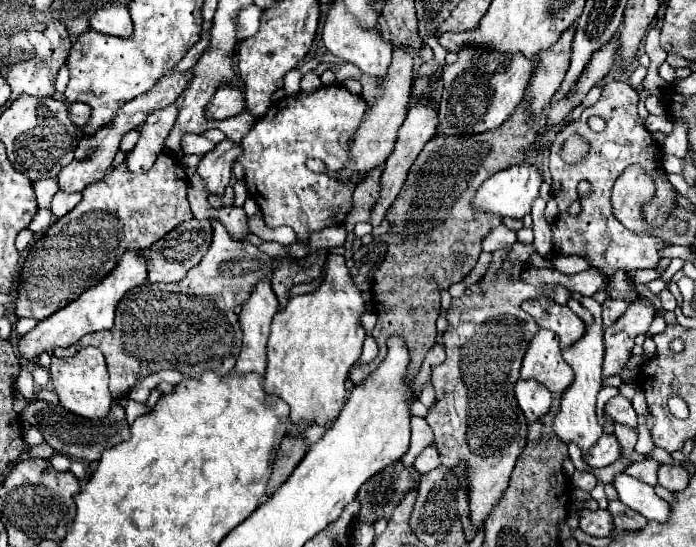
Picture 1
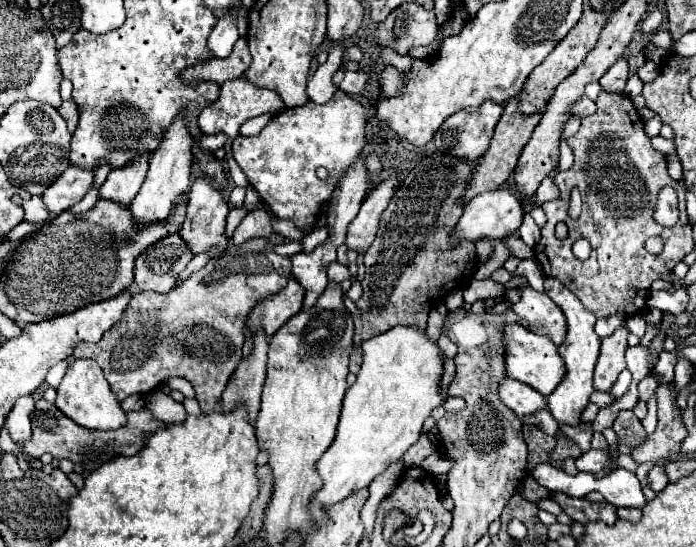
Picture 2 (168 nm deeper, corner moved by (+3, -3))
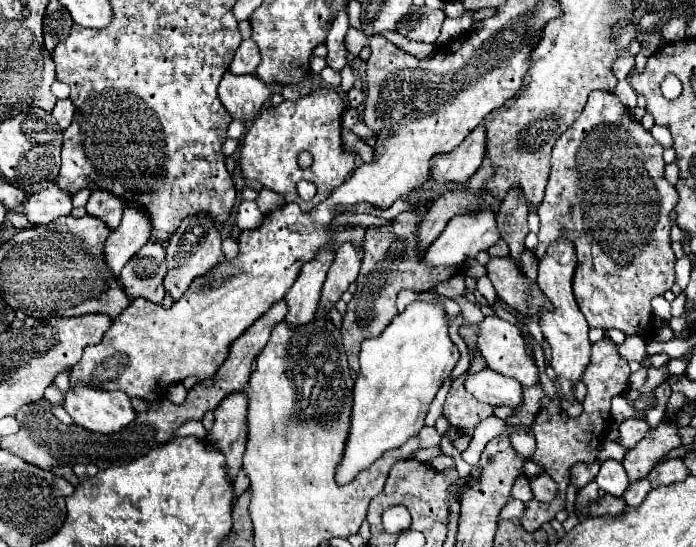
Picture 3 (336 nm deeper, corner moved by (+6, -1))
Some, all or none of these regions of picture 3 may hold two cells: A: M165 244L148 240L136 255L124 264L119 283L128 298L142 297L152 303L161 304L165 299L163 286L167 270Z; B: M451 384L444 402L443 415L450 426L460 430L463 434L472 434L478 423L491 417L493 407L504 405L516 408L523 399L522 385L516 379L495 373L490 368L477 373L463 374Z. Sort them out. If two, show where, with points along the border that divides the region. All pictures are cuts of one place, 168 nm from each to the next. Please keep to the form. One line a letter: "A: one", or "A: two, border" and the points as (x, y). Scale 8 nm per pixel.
A: one
B: two, border (465, 374), (463, 386), (473, 396), (493, 406)

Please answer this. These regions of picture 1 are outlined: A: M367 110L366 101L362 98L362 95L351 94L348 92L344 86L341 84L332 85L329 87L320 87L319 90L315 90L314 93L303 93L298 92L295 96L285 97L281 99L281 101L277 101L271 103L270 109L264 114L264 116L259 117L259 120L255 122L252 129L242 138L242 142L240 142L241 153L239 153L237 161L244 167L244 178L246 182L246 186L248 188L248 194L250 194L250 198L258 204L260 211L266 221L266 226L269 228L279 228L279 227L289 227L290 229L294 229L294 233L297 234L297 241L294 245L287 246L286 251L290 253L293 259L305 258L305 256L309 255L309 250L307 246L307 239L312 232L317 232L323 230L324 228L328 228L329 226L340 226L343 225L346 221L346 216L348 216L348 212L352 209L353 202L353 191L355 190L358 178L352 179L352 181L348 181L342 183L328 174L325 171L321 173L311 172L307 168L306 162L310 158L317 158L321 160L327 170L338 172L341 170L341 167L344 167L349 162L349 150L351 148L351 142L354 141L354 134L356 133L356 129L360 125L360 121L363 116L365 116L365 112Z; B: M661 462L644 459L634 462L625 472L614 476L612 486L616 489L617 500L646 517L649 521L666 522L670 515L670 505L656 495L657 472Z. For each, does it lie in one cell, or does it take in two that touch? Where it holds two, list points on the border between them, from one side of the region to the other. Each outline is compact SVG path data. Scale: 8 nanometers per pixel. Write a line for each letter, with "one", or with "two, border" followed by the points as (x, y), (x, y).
A: one
B: two, border (625, 470), (630, 475), (652, 487)

